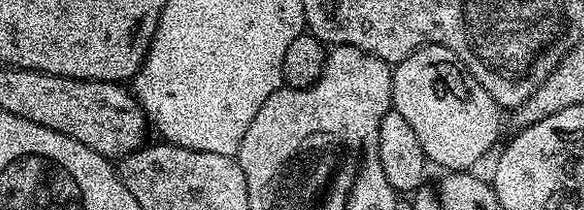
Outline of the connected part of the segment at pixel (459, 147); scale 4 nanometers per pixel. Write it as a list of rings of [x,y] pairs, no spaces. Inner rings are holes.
[[[427,44],[393,67],[392,106],[398,114],[402,114],[402,118],[406,118],[406,122],[410,122],[418,142],[422,142],[424,155],[435,167],[437,164],[444,168],[440,170],[462,172],[475,169],[475,164],[495,146],[500,136],[500,105],[490,98],[490,94],[486,94],[486,90],[482,90],[454,50],[446,50],[446,46]]]

